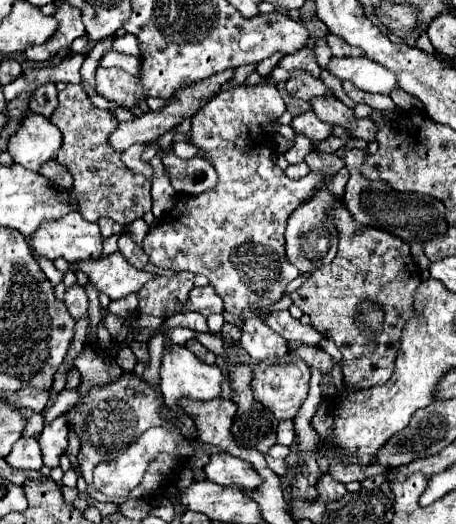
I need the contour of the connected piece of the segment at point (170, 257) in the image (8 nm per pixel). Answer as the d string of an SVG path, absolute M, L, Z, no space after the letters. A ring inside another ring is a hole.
M270 75L262 77L262 81L256 85L238 85L218 93L192 117L188 143L198 147L200 155L212 163L218 173L218 183L214 189L200 195L180 195L178 203L164 217L166 223L150 229L142 241L142 249L156 267L206 275L210 285L222 297L224 309L234 315L242 315L244 309L260 313L260 307L270 307L272 303L280 301L286 285L298 277L298 269L294 269L294 265L284 257L286 219L302 203L302 199L310 195L314 185L322 181L322 175L316 171L310 171L298 181L288 179L286 173L272 161L272 149L264 147L264 133L260 127L276 121L286 111L284 99L280 97L276 85L268 85L268 79Z

